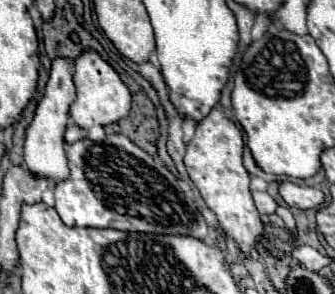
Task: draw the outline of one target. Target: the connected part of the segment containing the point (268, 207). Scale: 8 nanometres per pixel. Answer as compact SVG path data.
M253 193L253 201L261 215L273 215L277 209L277 203L273 201L273 197L269 193Z

